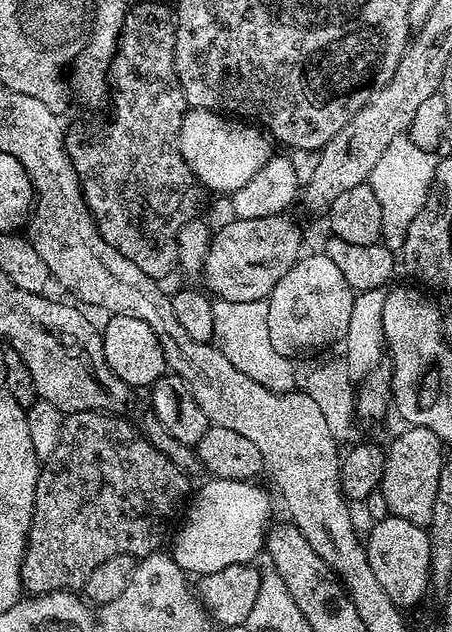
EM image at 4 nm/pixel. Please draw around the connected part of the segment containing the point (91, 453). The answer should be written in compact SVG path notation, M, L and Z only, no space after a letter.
M88 410L87 412L65 415L59 444L55 447L55 452L51 452L51 456L44 459L41 475L35 488L35 504L29 525L29 539L25 545L25 555L21 565L21 584L30 595L50 594L56 590L76 591L78 588L84 587L87 576L91 576L91 572L95 568L99 568L99 564L103 564L103 560L111 560L111 556L119 556L120 554L132 554L134 558L140 560L147 554L158 553L166 545L171 534L171 527L190 493L189 480L191 478L188 473L176 467L175 464L171 464L171 460L167 460L167 456L163 456L163 452L159 452L153 447L139 433L138 427L134 423L132 426L127 419L128 417L125 416L106 414L103 410Z

